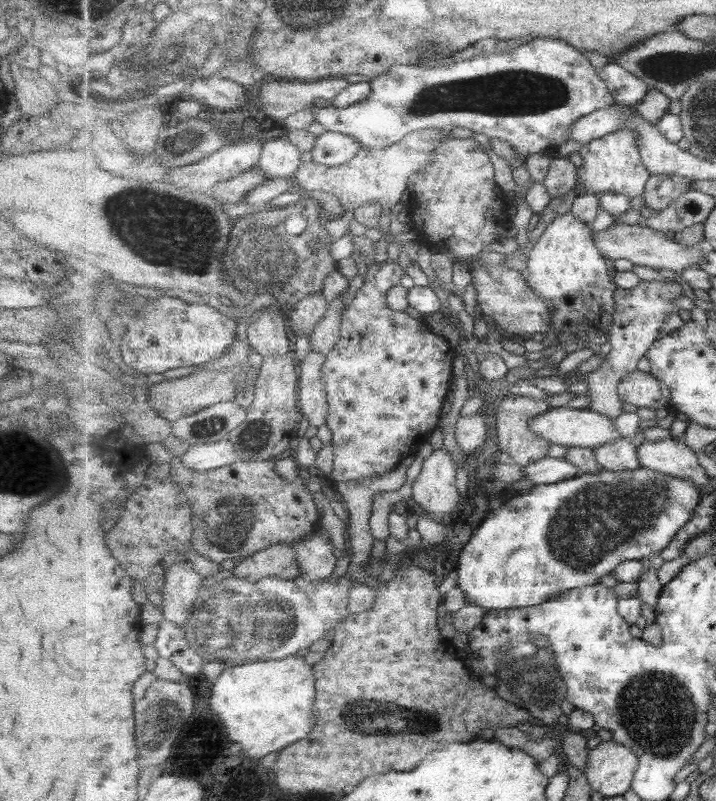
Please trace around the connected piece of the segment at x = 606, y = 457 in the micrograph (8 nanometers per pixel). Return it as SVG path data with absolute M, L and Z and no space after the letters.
M617 439L594 448L597 462L607 470L623 472L637 470L640 466L638 446L630 439Z

